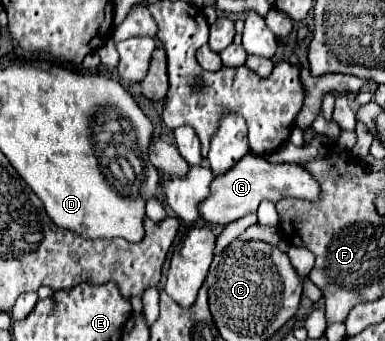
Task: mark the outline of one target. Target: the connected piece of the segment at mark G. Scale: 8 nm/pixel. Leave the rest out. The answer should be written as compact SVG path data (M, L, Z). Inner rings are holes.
M244 155L234 167L230 167L222 175L214 175L210 195L198 205L200 219L204 219L208 225L230 225L244 217L246 213L252 213L258 209L260 201L280 201L282 197L300 197L300 199L318 199L320 197L320 185L308 171L304 171L300 165L294 163L280 163L272 165L264 157L252 157Z

